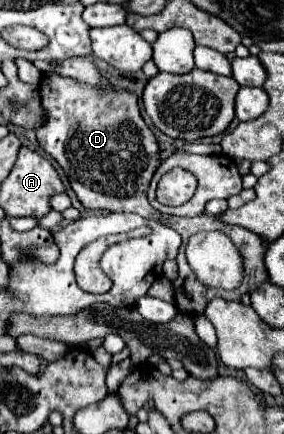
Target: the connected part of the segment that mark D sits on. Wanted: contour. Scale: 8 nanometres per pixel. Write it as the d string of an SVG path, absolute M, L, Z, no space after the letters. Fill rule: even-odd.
M50 73L48 79L40 85L40 103L46 115L46 121L36 127L36 139L42 145L42 149L56 159L56 163L66 171L72 189L76 191L78 199L86 209L106 209L116 213L138 213L142 217L156 219L182 237L182 247L178 251L178 267L180 275L176 281L176 307L182 313L204 313L206 303L212 297L224 297L224 299L240 299L244 293L254 291L262 281L266 281L268 273L264 267L264 251L266 243L256 237L256 233L224 225L220 219L212 215L198 215L198 217L170 217L162 215L158 211L152 211L147 199L147 187L152 177L160 167L160 149L154 133L144 123L140 111L138 111L138 97L130 91L118 91L114 87L96 89L86 83L78 83L70 77L54 75ZM140 163L144 163L144 170L140 174ZM198 231L224 231L232 243L238 247L242 259L244 259L244 279L242 283L232 291L216 291L212 287L202 285L194 271L190 269L184 249L188 243L188 237Z

